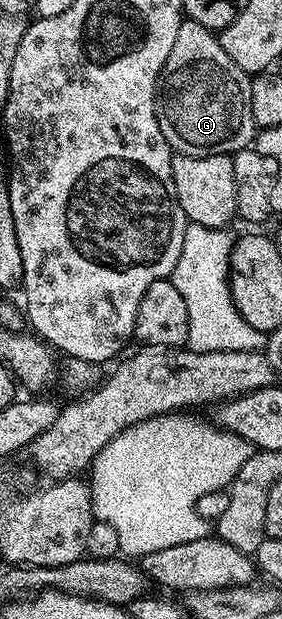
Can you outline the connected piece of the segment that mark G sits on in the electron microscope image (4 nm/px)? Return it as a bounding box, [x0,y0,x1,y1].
[157,19,259,154]

